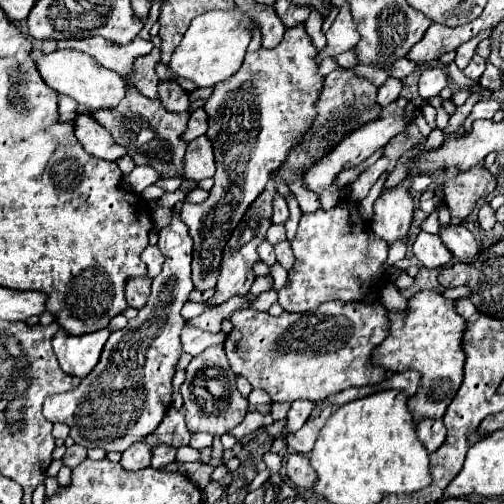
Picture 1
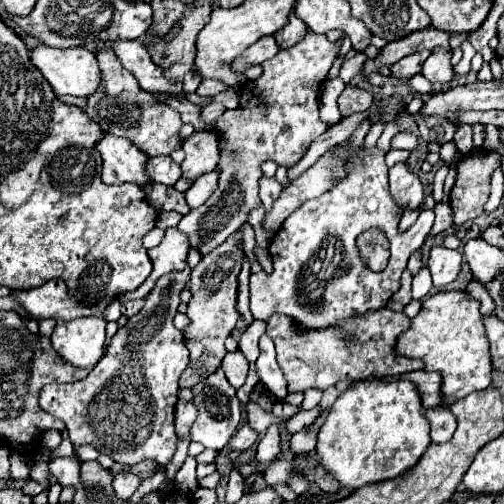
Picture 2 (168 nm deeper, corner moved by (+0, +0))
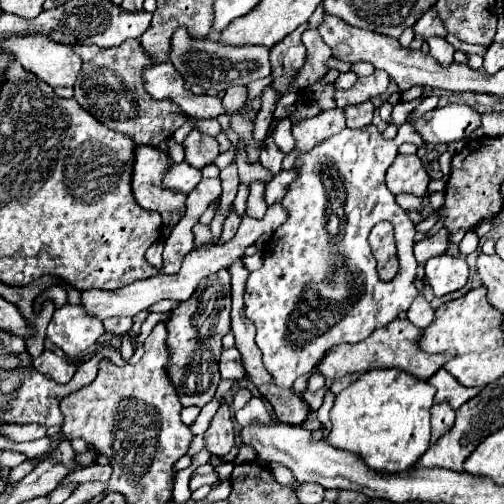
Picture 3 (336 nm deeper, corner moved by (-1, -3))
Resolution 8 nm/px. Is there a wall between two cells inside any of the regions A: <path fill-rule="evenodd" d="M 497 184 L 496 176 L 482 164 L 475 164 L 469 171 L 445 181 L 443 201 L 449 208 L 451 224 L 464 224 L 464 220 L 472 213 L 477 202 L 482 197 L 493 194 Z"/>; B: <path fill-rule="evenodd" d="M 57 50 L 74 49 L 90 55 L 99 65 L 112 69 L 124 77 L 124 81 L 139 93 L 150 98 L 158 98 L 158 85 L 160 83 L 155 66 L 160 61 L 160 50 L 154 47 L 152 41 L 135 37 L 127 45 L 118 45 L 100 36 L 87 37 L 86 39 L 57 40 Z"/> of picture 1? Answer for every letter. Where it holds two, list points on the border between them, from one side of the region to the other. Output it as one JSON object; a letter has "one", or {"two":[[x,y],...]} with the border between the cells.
{"A":"one","B":{"two":[[154,47],[146,54],[140,54],[133,61],[130,72],[124,78]]}}

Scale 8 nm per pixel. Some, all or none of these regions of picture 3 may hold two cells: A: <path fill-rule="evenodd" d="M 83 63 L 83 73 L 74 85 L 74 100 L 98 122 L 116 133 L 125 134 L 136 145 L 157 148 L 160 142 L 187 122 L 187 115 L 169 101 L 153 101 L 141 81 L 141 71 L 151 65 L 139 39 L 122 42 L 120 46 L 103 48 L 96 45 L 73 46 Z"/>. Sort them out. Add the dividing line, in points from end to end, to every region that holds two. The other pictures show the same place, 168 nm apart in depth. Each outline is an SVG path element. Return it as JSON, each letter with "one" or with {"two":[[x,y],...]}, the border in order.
{"A":"one"}

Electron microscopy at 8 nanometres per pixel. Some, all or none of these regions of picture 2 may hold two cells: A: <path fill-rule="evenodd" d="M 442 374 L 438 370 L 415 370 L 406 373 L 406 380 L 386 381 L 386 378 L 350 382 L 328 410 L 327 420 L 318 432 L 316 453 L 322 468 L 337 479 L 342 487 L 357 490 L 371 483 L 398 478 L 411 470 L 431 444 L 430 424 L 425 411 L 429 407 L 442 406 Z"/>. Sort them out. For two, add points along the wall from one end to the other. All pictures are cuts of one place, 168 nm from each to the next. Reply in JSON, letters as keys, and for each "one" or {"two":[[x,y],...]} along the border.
{"A":{"two":[[406,380],[410,380],[415,385],[425,410]]}}

